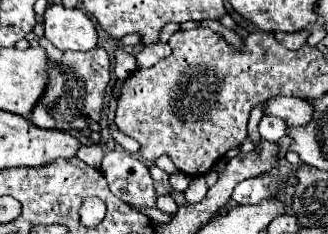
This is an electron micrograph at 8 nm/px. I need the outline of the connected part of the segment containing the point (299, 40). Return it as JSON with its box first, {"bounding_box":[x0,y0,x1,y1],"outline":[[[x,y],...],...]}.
{"bounding_box":[275,30,309,50],"outline":[[[301,30],[301,32],[275,32],[275,38],[279,38],[279,42],[285,46],[285,48],[293,48],[297,50],[299,46],[303,46],[309,38],[309,32],[307,30]]]}

